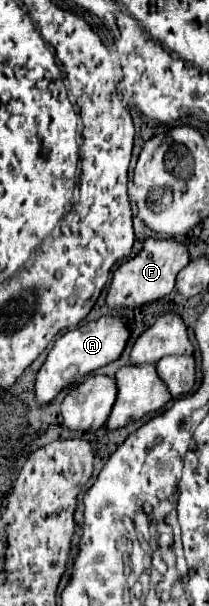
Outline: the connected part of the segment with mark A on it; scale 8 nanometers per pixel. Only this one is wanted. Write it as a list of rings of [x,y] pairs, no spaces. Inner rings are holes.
[[[100,317],[96,321],[78,325],[76,329],[62,335],[50,349],[44,365],[40,367],[40,371],[36,375],[36,403],[40,407],[48,405],[62,389],[72,387],[88,373],[116,361],[120,357],[120,353],[124,351],[128,335],[130,335],[130,331],[128,331],[126,321],[116,319],[116,317]]]

